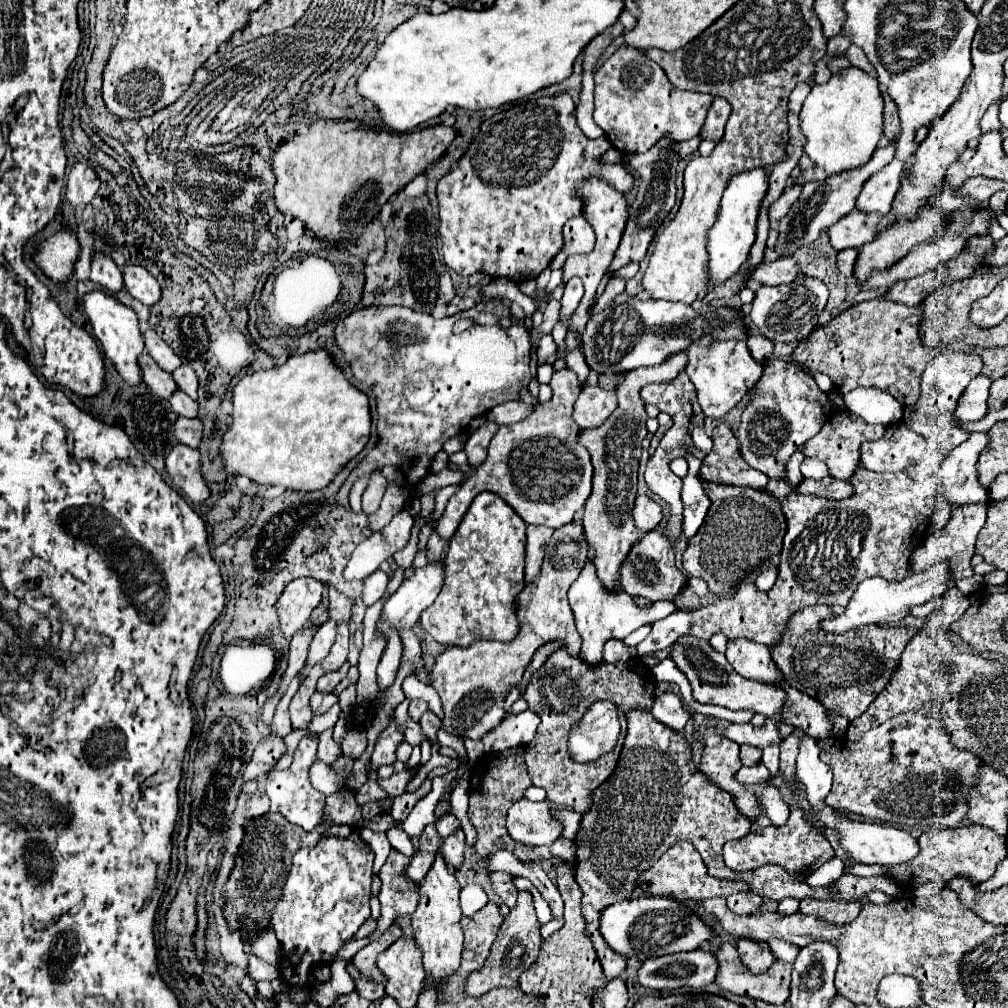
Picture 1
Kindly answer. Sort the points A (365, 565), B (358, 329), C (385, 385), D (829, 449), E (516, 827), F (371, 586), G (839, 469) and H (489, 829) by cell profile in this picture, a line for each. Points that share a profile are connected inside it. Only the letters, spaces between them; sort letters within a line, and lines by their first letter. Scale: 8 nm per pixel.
A
B C
D G
E
F
H

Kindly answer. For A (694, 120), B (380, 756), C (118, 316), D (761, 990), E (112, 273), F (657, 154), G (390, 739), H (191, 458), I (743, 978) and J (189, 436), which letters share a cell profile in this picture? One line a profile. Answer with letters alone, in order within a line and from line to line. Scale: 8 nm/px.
A
B G
C
D I
E
F
H
J

